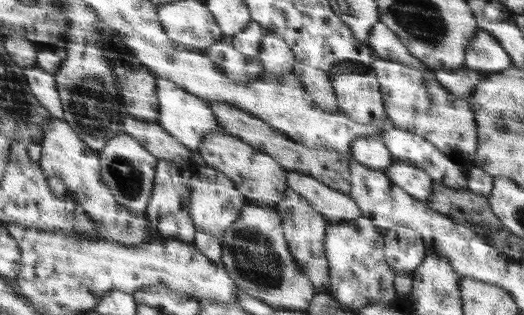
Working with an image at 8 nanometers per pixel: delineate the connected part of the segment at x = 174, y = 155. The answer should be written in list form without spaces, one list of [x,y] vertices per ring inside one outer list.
[[[126,114],[123,131],[137,138],[145,148],[149,149],[160,161],[167,160],[177,165],[196,167],[191,162],[191,151],[181,145],[173,135],[166,131],[159,123],[139,120]]]

